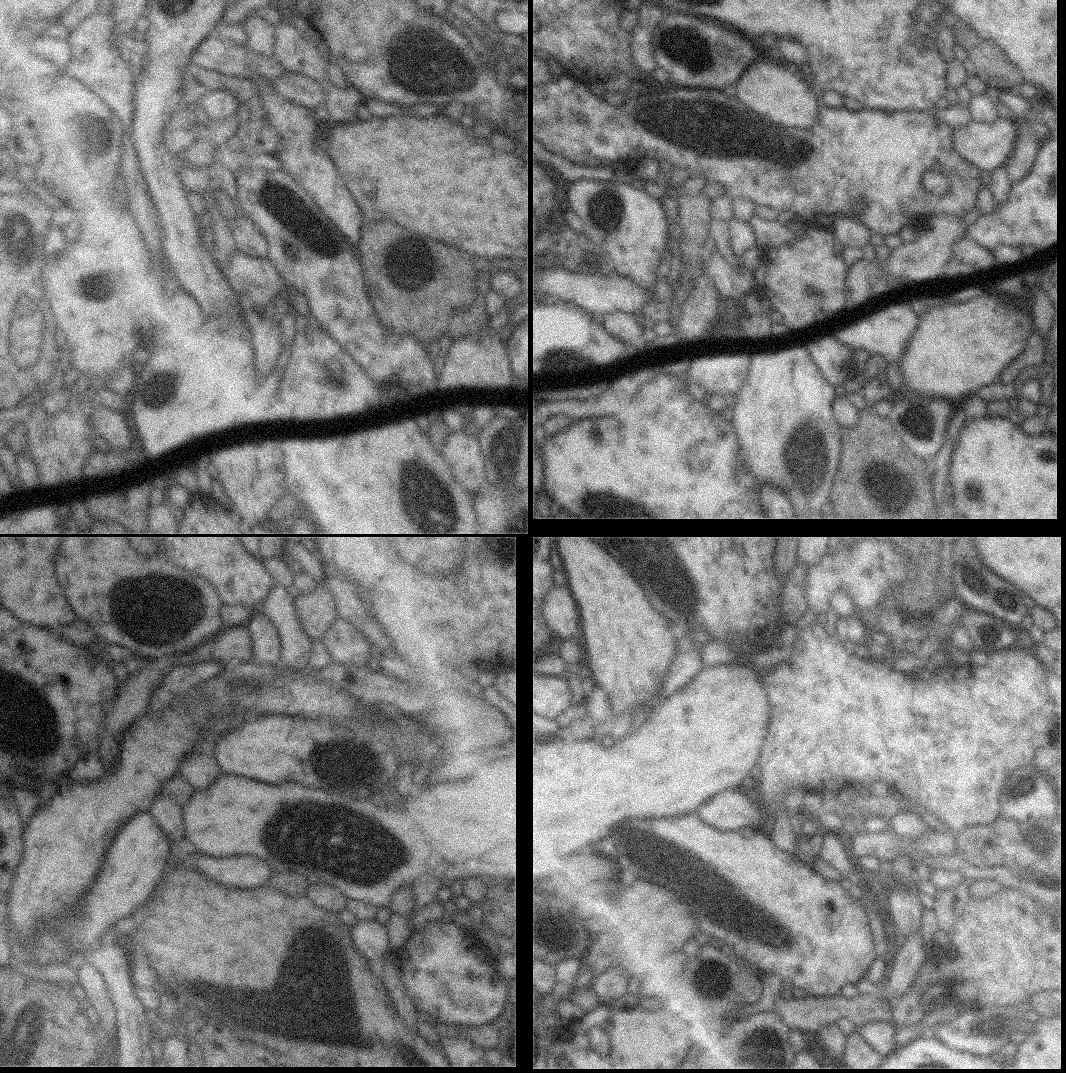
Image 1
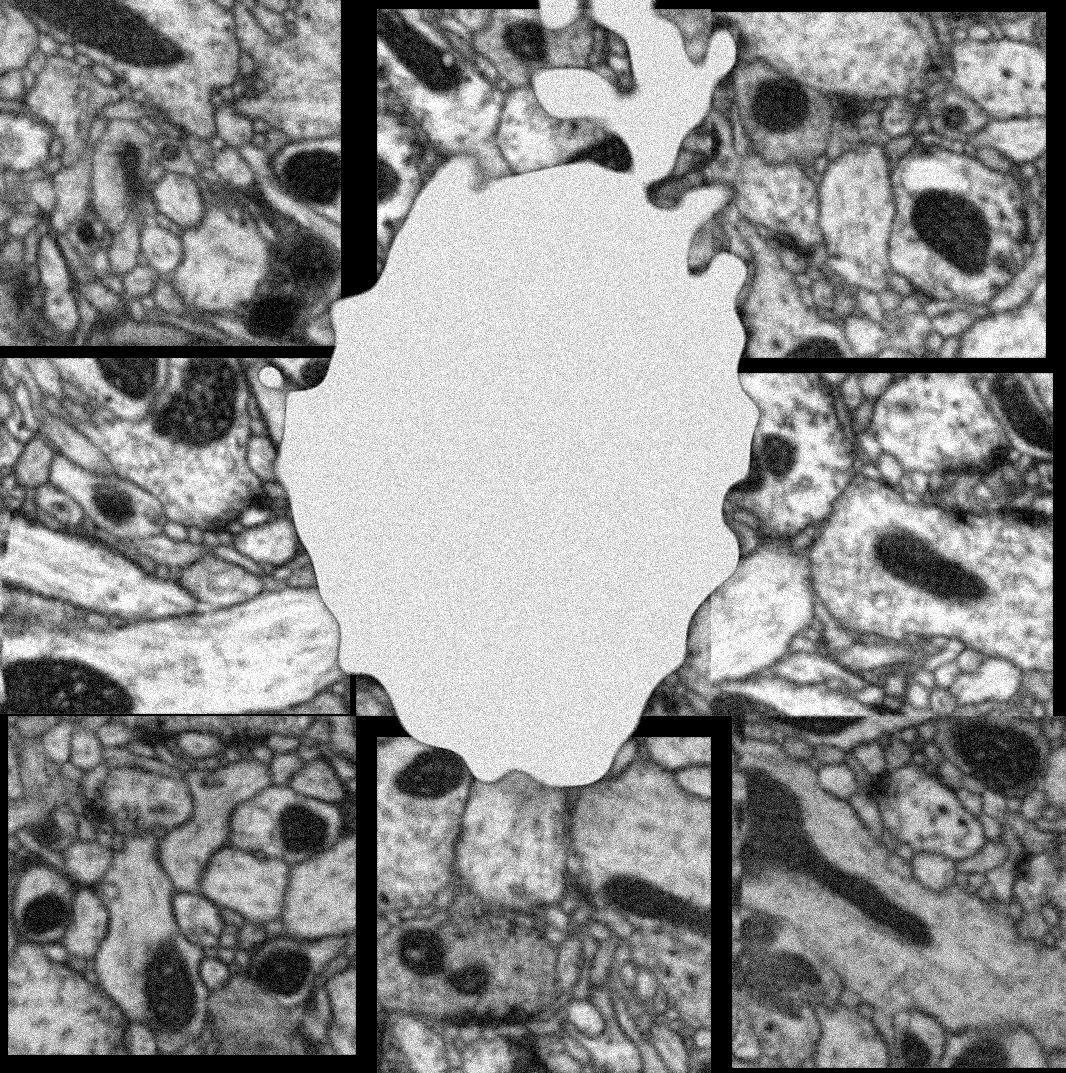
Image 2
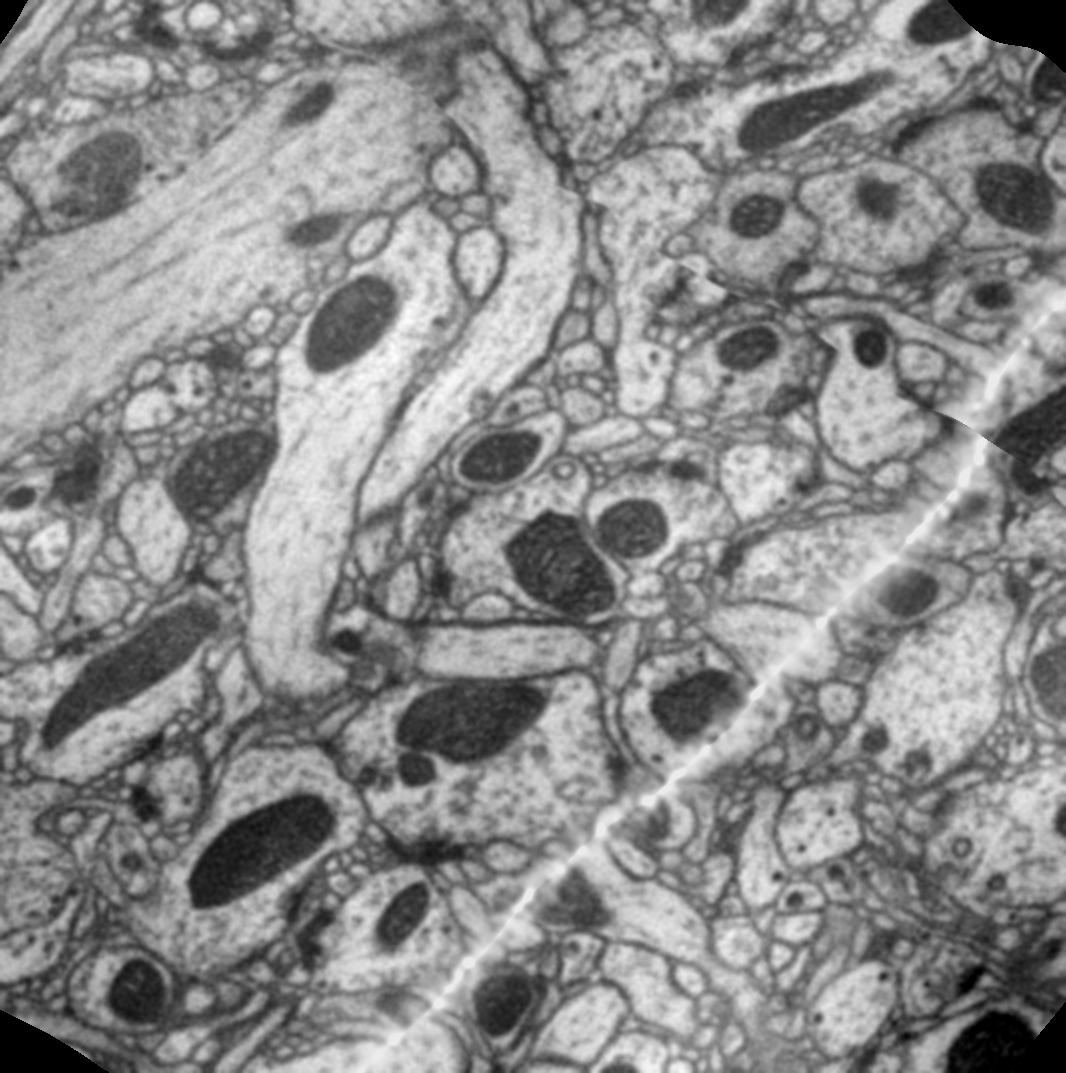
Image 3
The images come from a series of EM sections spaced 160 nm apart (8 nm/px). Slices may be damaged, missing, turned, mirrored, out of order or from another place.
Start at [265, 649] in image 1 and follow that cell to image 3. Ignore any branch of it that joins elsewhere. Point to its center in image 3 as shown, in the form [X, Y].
[583, 356]

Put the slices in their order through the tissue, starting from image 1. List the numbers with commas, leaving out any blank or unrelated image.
1, 2, 3

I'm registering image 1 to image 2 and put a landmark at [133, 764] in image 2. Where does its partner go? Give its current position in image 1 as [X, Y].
[796, 243]

